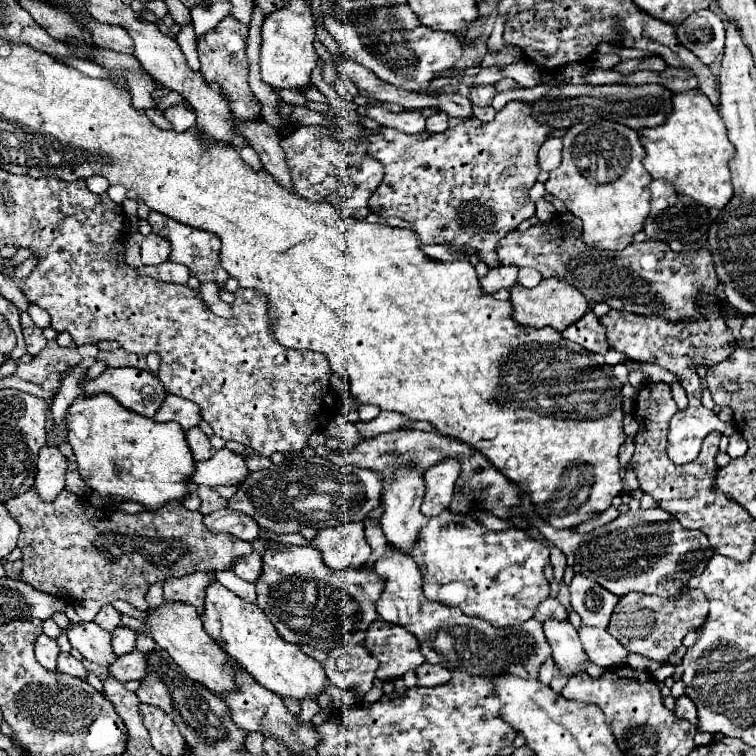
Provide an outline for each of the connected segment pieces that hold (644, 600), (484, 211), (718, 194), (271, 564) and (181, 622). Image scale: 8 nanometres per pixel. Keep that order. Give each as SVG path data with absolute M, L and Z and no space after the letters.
M686 591L678 599L662 599L656 595L628 593L620 597L614 607L608 633L616 637L630 653L640 653L652 661L666 663L668 657L682 645L682 639L688 631L696 631L704 625L708 615L708 603L702 591Z
M512 101L488 123L480 119L468 119L454 127L448 127L444 133L422 131L416 135L406 135L390 127L382 127L380 133L372 133L362 125L334 127L334 131L338 135L338 141L354 139L360 135L366 137L368 153L384 163L384 179L370 197L370 209L382 217L396 215L406 219L424 245L466 245L476 249L480 261L484 261L488 267L496 267L496 243L536 213L536 205L530 201L528 191L540 173L540 167L536 163L538 149L548 139L548 133L552 129L540 127L532 119L532 115L528 115L526 103Z
M696 89L688 93L676 93L672 107L674 111L668 117L668 123L640 133L646 149L646 171L652 175L652 179L664 179L672 183L678 195L686 195L708 209L724 209L734 195L728 165L736 153L726 137L724 121L712 107L710 99Z
M268 545L262 551L262 563L262 573L256 579L258 607L272 621L280 637L290 643L312 645L322 651L330 651L338 645L350 647L352 643L360 643L368 625L378 619L374 603L380 595L380 579L370 569L356 567L344 571L330 571L322 561L320 551L312 545L284 545L284 549L274 549Z
M164 601L162 607L154 607L154 609L146 609L146 625L150 629L152 639L156 641L156 645L164 651L168 651L168 655L178 663L178 667L182 667L182 671L202 683L204 687L208 687L212 693L222 695L226 691L234 691L234 677L232 673L226 669L226 665L236 665L234 659L230 659L218 645L214 639L210 639L210 635L204 631L202 619L198 617L196 609L188 603L174 603L174 601Z

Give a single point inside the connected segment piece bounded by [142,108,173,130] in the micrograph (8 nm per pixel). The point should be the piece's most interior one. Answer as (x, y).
(156, 117)

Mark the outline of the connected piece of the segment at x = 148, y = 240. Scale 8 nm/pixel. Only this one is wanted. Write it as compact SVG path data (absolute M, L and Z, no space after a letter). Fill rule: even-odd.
M150 233L142 241L142 263L144 265L160 265L170 257L170 243L156 233Z

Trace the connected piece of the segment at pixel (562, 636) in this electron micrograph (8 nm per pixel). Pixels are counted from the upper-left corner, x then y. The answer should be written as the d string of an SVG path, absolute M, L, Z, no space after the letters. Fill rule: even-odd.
M546 619L544 621L544 635L552 647L554 663L560 667L560 675L572 677L584 671L584 663L588 661L578 633L570 621Z

